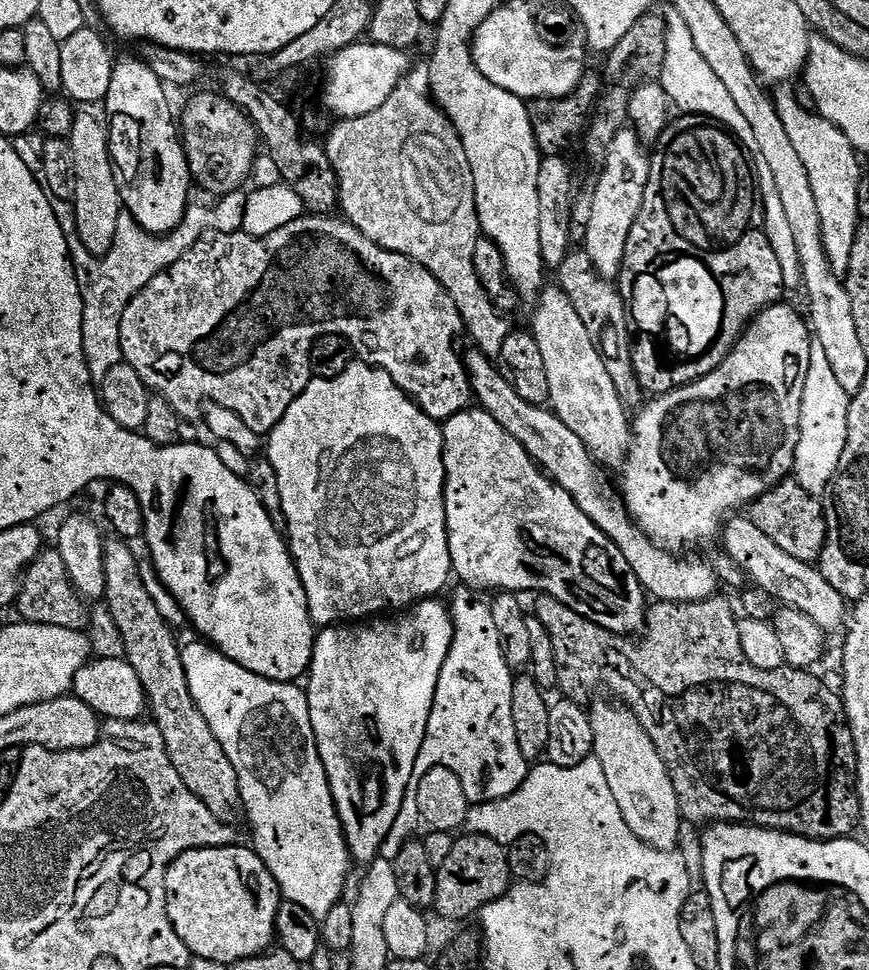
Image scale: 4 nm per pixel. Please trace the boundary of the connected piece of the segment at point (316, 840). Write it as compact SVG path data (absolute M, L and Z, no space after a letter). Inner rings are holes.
M185 643L181 647L182 670L186 670L190 698L194 698L196 708L202 710L202 718L210 722L210 730L214 730L214 738L222 742L226 758L234 762L234 770L238 770L246 820L252 823L253 851L259 854L263 864L274 875L283 899L302 906L315 920L323 922L330 910L343 899L352 859L334 806L329 779L318 754L308 693L296 682L283 684L262 678L223 656L213 645L199 643Z

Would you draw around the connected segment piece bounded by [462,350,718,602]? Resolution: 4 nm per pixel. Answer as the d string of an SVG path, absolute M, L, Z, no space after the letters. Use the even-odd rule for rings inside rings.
M465 351L462 359L475 403L485 408L490 418L494 418L494 422L498 422L506 434L512 435L521 444L522 450L526 450L544 475L566 490L566 494L578 502L578 510L582 510L582 514L586 514L586 518L590 518L590 522L594 522L594 526L598 526L598 530L602 530L602 534L606 534L606 538L610 538L610 542L622 550L626 562L630 562L630 570L634 570L638 582L653 601L702 602L717 595L715 567L700 560L679 560L679 555L656 544L632 519L617 485L615 488L608 484L604 477L605 469L596 463L582 438L578 438L578 434L574 434L574 430L570 430L570 426L566 426L566 422L562 422L551 407L526 402L526 398L517 394L509 380L502 378L495 363L482 353Z

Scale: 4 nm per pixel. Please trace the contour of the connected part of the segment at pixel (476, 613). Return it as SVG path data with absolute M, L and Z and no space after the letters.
M467 586L457 589L450 599L454 638L438 674L438 690L412 778L420 780L432 768L454 770L469 805L489 804L514 794L528 777L530 764L522 758L514 734L514 673L502 658L491 603Z

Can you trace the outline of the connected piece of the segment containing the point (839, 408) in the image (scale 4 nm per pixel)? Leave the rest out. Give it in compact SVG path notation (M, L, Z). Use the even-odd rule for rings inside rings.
M813 339L810 346L810 370L806 370L806 386L802 394L798 450L794 458L794 479L811 496L823 497L830 478L834 478L838 470L838 462L842 462L842 450L846 450L848 441L849 403L850 393L839 385L822 342Z

